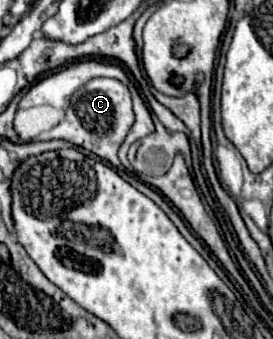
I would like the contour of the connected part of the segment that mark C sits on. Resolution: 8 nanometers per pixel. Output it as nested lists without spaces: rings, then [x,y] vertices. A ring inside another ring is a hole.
[[[91,79],[73,93],[65,121],[53,127],[53,139],[69,141],[109,161],[113,167],[121,167],[117,159],[117,149],[123,143],[125,135],[129,133],[133,121],[135,119],[129,89],[117,79]]]

